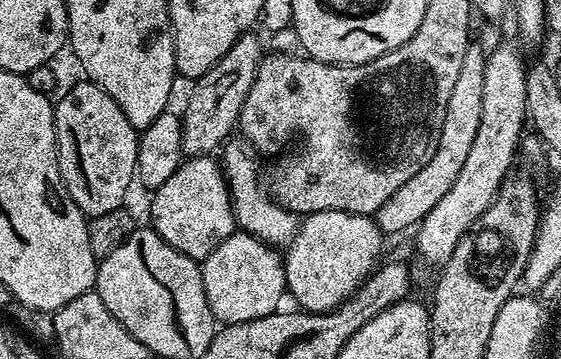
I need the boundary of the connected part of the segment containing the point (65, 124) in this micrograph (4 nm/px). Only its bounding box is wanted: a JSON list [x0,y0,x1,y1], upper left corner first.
[54,81,138,217]

